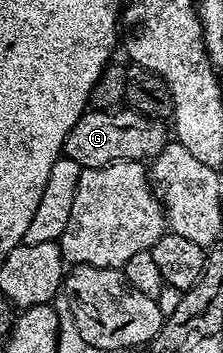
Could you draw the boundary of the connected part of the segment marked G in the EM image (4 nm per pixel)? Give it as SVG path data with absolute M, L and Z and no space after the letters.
M129 106L117 110L88 110L78 119L76 126L72 126L62 150L65 156L72 158L72 162L79 164L82 169L99 168L115 160L150 162L166 149L166 132L168 136L167 121L154 120Z

